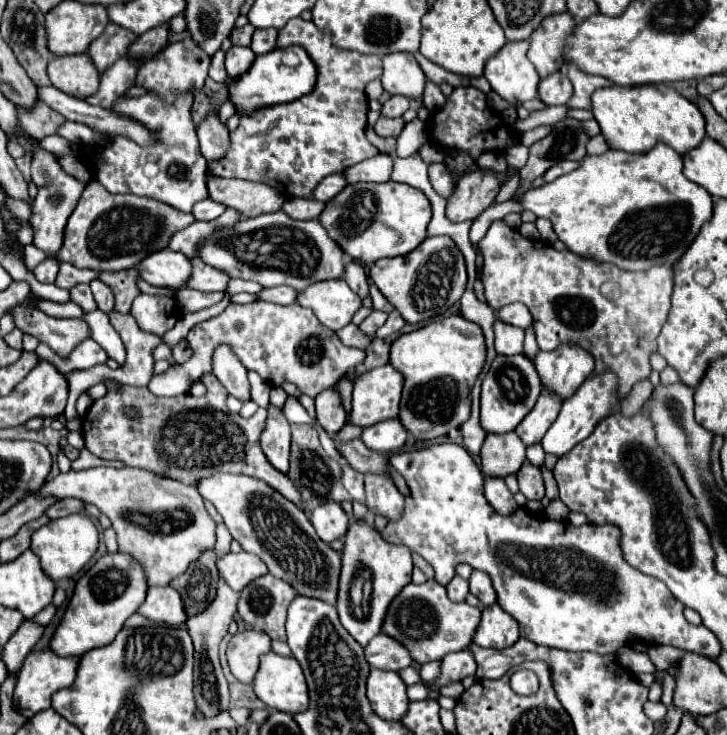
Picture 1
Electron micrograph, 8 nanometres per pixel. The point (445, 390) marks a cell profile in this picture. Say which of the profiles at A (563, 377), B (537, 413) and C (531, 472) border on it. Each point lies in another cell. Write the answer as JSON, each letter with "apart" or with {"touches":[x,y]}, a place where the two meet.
{"A":"apart","B":"apart","C":"apart"}

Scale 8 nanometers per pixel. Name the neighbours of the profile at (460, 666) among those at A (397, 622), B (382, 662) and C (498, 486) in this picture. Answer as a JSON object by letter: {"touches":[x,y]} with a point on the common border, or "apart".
{"A":{"touches":[453,651]},"B":"apart","C":"apart"}

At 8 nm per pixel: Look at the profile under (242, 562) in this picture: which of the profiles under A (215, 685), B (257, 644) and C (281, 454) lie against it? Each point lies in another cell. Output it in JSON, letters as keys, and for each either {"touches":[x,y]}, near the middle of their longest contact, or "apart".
{"A":{"touches":[228,585]},"B":"apart","C":"apart"}

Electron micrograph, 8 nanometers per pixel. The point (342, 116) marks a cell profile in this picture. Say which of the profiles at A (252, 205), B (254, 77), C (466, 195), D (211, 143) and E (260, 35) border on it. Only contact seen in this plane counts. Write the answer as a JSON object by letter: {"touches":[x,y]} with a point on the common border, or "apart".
{"A":{"touches":[250,180]},"B":{"touches":[298,97]},"C":"apart","D":{"touches":[225,152]},"E":{"touches":[276,38]}}

